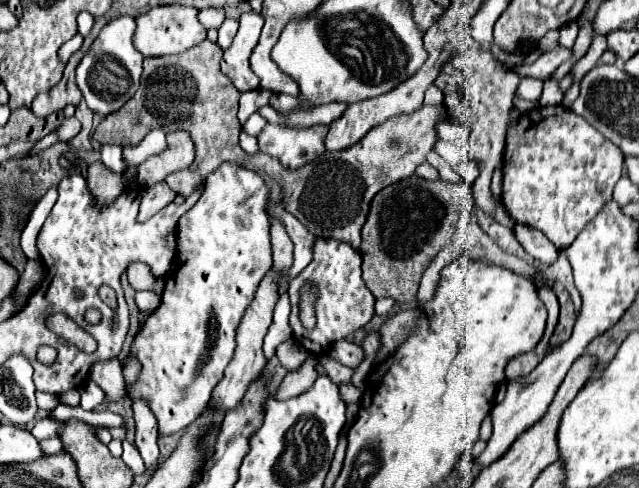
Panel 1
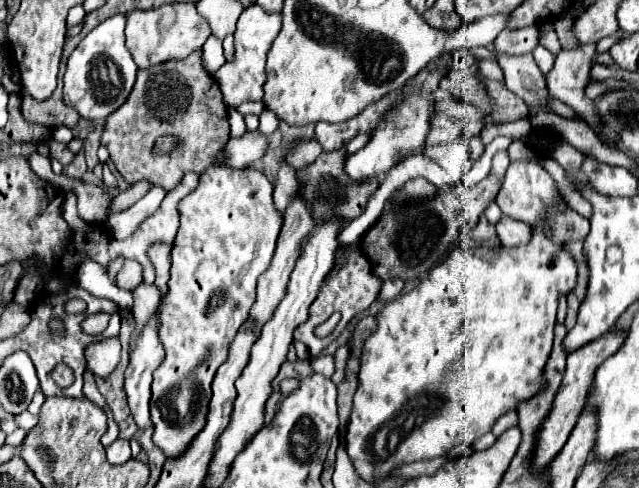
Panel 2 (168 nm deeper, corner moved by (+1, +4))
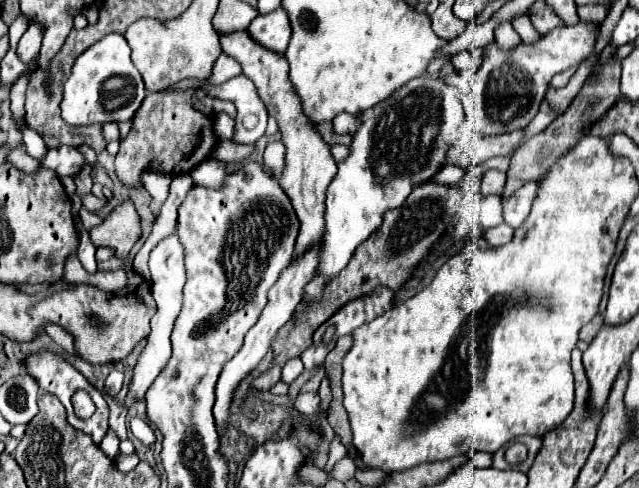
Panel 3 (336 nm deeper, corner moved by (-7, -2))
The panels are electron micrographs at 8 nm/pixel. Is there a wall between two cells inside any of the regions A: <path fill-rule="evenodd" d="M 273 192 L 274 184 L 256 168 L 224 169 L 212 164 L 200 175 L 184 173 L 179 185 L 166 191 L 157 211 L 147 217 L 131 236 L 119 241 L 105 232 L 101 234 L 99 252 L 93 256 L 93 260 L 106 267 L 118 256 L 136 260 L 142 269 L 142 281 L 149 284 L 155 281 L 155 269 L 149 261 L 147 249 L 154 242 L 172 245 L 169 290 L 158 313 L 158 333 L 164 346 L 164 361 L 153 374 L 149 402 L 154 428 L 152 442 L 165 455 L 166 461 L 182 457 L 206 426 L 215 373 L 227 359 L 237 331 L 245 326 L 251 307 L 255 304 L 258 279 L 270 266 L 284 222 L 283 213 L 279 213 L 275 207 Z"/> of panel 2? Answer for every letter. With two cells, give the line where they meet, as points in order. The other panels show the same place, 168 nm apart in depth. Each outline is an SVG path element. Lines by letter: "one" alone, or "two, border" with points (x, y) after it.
A: two, border (199, 175), (196, 186), (176, 206), (179, 225), (172, 244)

